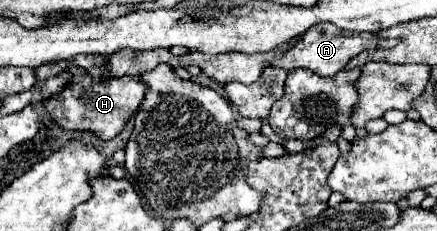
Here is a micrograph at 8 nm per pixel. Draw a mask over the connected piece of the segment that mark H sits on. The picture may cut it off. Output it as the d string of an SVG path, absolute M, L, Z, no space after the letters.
M70 68L68 70L72 74L72 78L68 80L68 84L64 86L64 90L52 98L46 100L46 110L52 118L52 122L56 122L58 126L66 128L66 130L76 130L76 132L92 132L96 134L100 140L112 140L114 136L118 136L126 122L130 120L128 114L134 116L134 112L138 110L140 102L144 100L144 94L148 90L148 86L136 78L138 82L130 82L126 80L126 84L122 84L122 78L92 78L90 74L84 74L84 70L80 68Z

